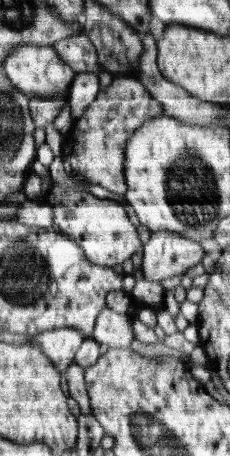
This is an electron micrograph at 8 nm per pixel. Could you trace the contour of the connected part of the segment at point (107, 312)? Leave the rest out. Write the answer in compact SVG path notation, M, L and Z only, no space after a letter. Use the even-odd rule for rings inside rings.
M108 306L98 313L97 325L91 338L99 344L108 345L108 350L128 349L134 341L134 329L132 328L132 317L129 314L116 313Z

